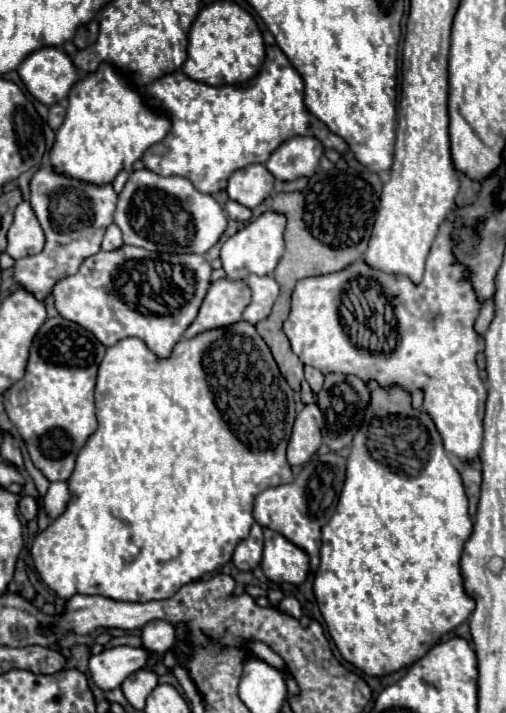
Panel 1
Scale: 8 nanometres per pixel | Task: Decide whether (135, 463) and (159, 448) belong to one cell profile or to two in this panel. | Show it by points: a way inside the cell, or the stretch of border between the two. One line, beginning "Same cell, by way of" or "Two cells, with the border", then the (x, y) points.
Same cell, by way of (148, 458)

